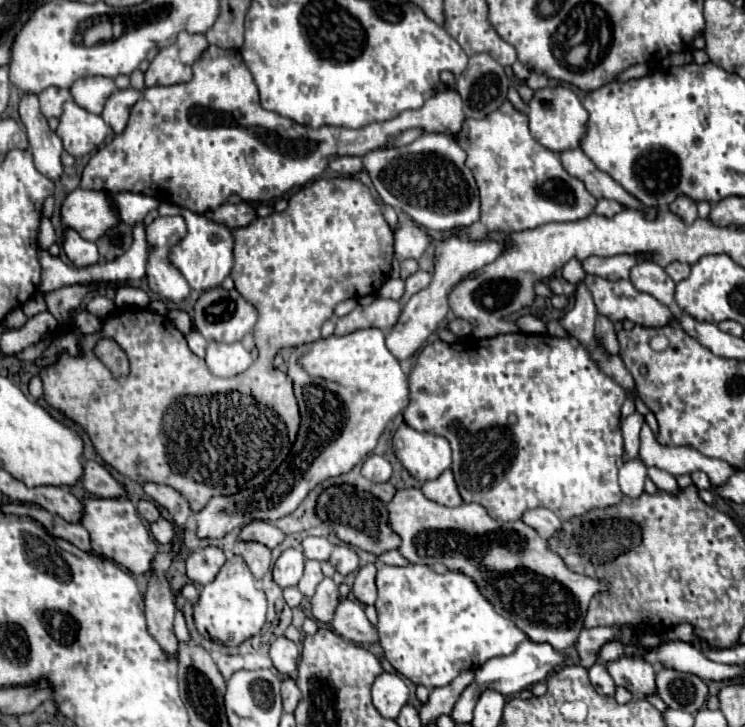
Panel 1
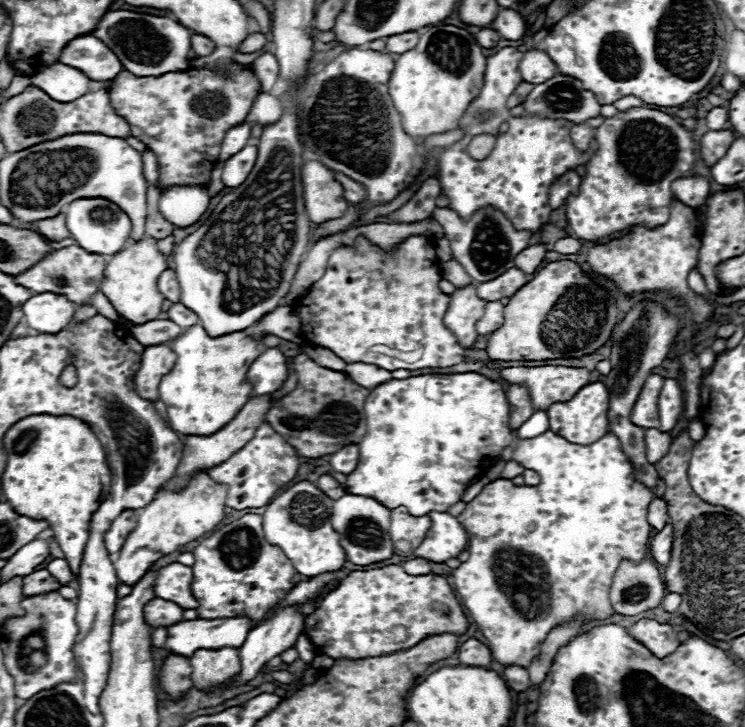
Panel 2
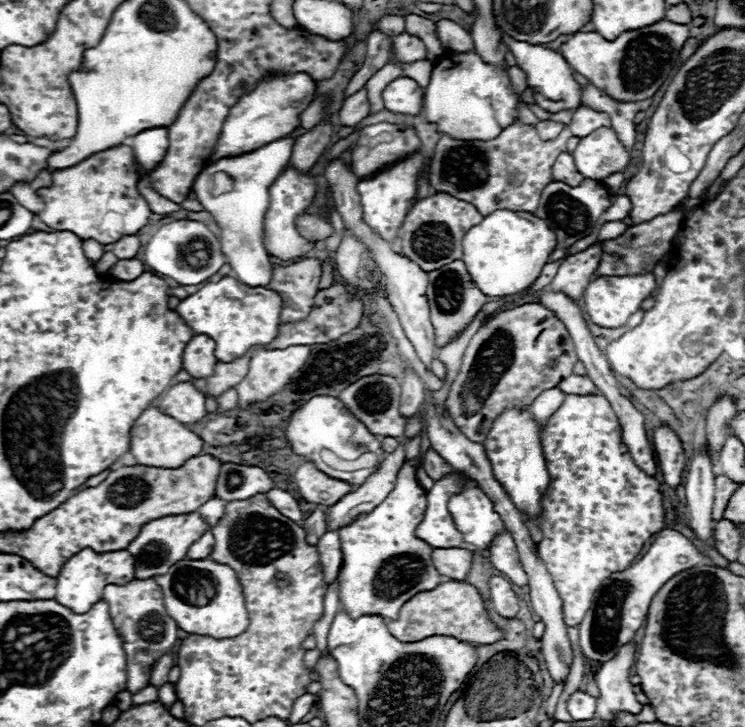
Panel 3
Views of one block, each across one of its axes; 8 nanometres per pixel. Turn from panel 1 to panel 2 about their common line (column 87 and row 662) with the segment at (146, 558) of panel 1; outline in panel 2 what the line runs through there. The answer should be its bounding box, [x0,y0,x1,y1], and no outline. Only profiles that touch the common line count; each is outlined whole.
[450,430,654,666]

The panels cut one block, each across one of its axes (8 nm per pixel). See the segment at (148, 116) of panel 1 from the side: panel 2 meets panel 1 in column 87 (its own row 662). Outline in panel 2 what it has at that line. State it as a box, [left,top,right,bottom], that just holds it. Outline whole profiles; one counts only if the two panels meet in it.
[160,652,192,698]

